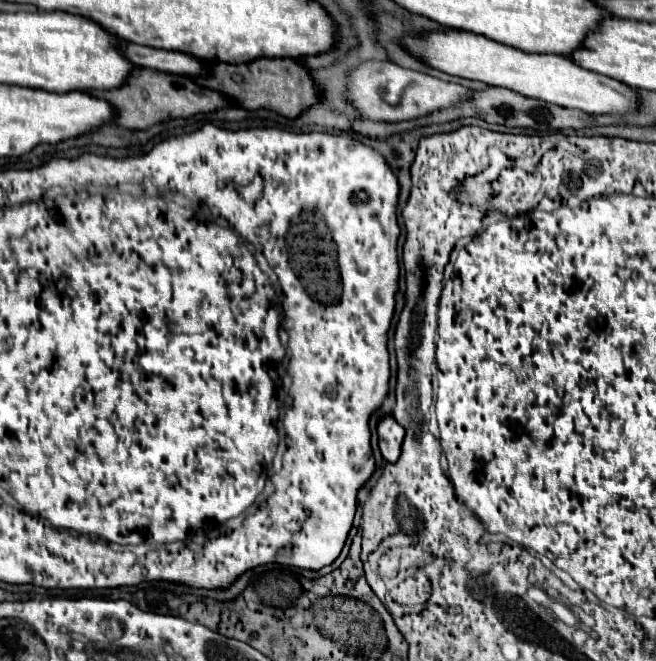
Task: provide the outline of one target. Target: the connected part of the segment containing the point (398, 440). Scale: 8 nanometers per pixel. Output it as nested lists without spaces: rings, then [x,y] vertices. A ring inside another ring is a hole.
[[[384,417],[378,423],[378,435],[380,435],[380,453],[388,463],[396,463],[400,457],[400,445],[404,441],[404,429],[394,417]]]

